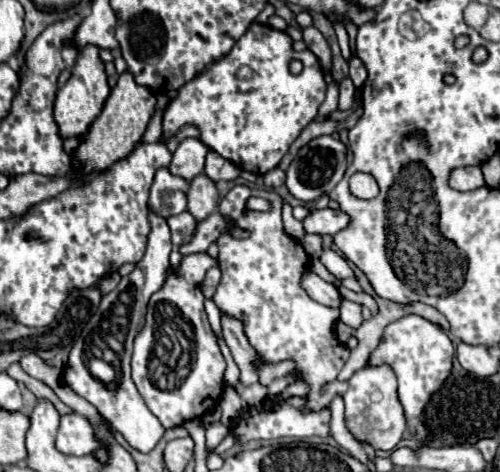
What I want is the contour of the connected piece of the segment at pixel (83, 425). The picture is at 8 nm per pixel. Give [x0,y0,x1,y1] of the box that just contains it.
[55,413,95,455]

